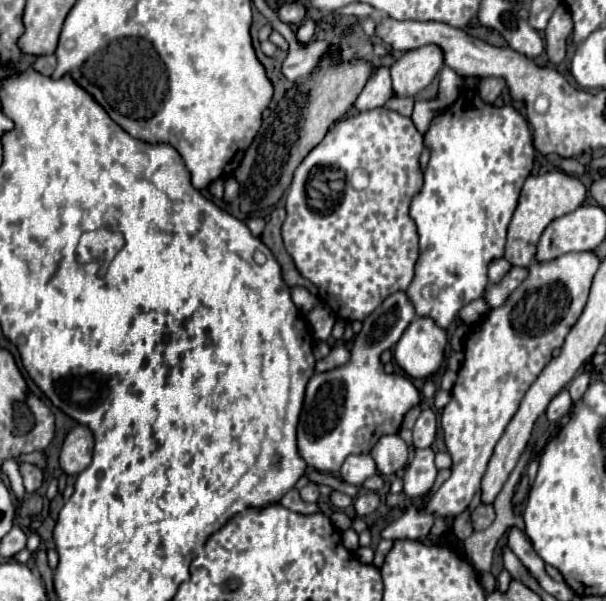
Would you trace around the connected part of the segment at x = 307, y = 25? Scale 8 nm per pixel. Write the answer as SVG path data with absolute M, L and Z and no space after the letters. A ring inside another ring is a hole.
M306 19L306 21L298 27L298 31L294 33L294 37L296 37L298 43L308 43L308 41L314 39L314 31L316 31L316 23L314 23L312 19Z

